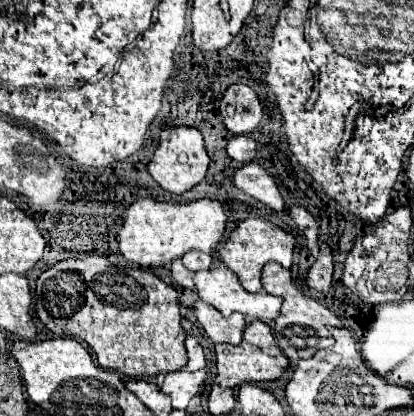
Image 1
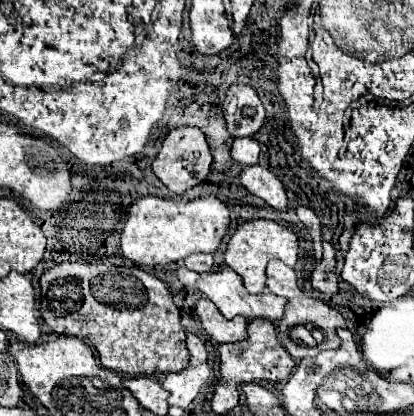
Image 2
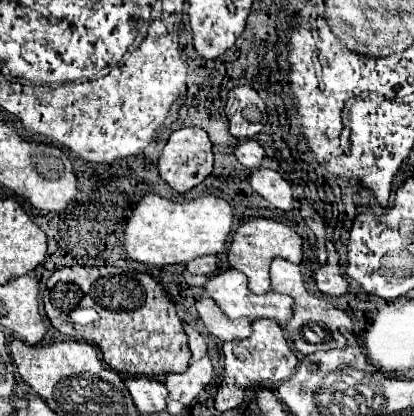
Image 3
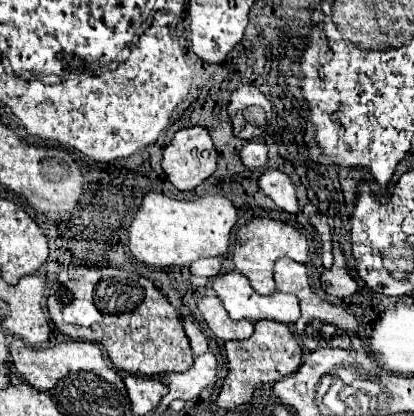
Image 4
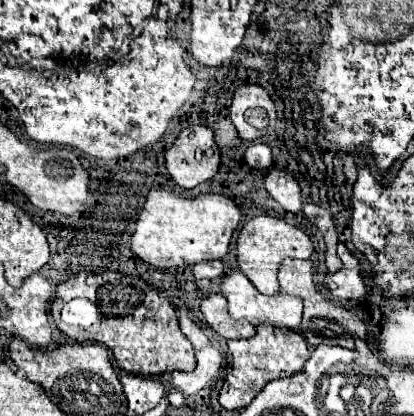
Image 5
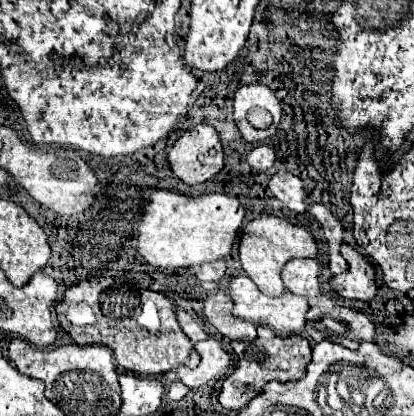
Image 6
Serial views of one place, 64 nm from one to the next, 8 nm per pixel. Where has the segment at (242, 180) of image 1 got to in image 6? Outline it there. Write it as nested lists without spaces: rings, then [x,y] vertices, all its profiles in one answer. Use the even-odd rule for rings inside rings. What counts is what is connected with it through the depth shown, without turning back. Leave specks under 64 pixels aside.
[[[280,170],[280,172],[272,174],[272,178],[268,182],[268,188],[290,210],[294,210],[294,212],[306,212],[306,208],[308,208],[308,204],[306,204],[306,192],[304,192],[302,180],[298,176]]]

